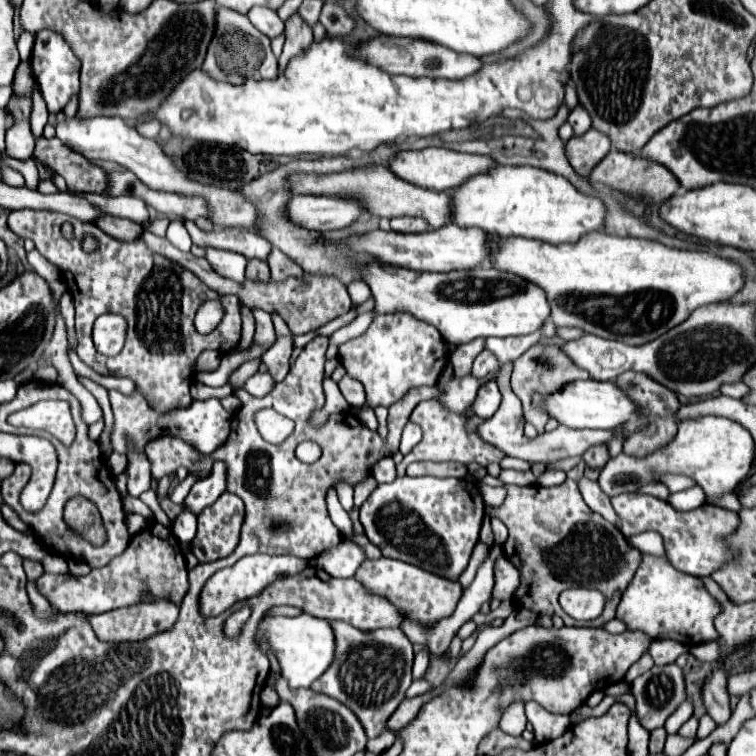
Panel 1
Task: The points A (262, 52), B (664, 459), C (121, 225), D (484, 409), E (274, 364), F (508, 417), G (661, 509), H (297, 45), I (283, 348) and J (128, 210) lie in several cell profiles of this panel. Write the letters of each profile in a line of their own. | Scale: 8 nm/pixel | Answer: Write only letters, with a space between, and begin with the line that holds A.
A
B
C
D
E I
F
G
H
J

